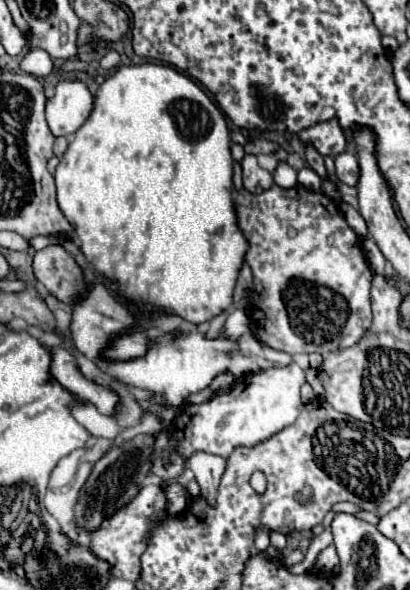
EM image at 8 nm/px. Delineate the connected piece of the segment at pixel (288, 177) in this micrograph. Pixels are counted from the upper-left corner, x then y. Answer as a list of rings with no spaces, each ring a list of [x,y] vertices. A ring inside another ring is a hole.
[[[279,161],[275,173],[273,173],[273,179],[279,187],[295,187],[297,185],[297,171],[285,163],[285,161]]]

